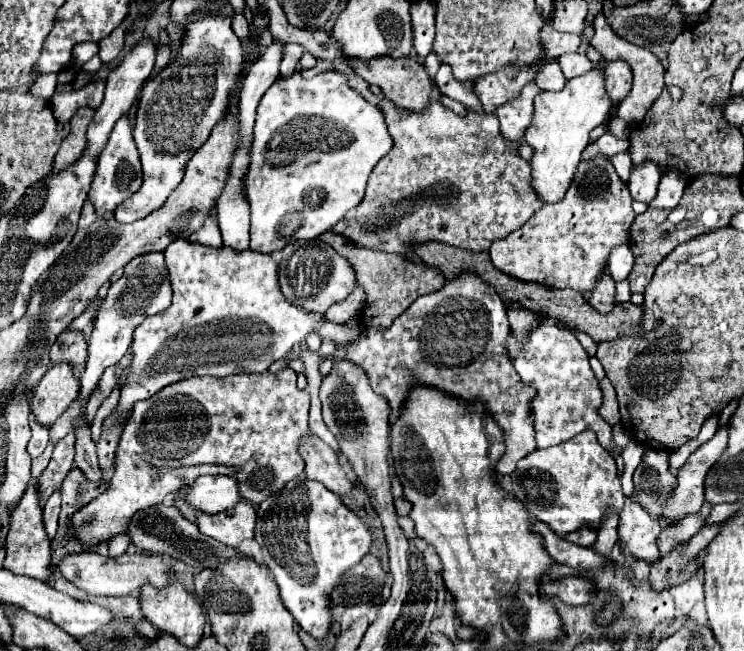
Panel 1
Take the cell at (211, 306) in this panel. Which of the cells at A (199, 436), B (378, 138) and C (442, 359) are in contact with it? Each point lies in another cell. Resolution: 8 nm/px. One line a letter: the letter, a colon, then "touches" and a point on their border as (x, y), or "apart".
A: touches (192, 376)
B: touches (260, 252)
C: touches (351, 341)

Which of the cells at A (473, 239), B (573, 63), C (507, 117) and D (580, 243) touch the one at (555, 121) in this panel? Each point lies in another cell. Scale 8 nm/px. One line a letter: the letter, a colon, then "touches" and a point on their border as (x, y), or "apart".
A: touches (533, 185)
B: touches (582, 74)
C: touches (531, 116)
D: touches (567, 189)

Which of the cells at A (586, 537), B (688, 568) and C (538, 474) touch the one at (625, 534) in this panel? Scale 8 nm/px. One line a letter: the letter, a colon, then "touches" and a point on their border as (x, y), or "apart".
A: apart
B: touches (658, 560)
C: touches (622, 506)

